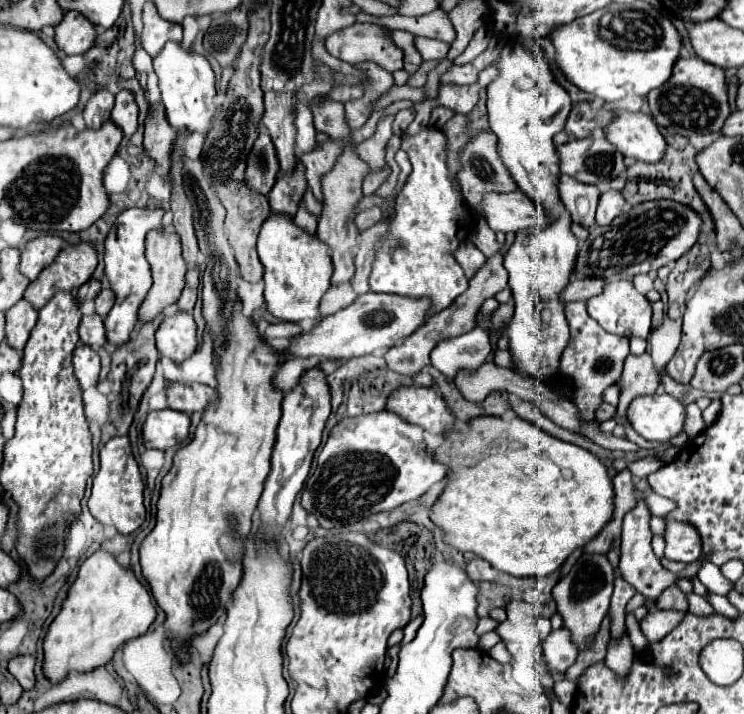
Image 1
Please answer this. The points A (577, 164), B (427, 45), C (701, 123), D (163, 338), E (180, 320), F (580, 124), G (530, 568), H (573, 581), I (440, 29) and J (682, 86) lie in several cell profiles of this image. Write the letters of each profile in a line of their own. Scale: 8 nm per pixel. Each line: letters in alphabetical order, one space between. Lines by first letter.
A
B
C J
D E
F
G
H
I

